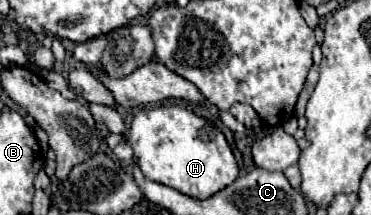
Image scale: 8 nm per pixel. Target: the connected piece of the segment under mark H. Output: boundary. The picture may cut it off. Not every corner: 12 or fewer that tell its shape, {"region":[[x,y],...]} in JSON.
{"region":[[178,104],[142,108],[144,176],[208,198],[238,176],[224,134]]}

